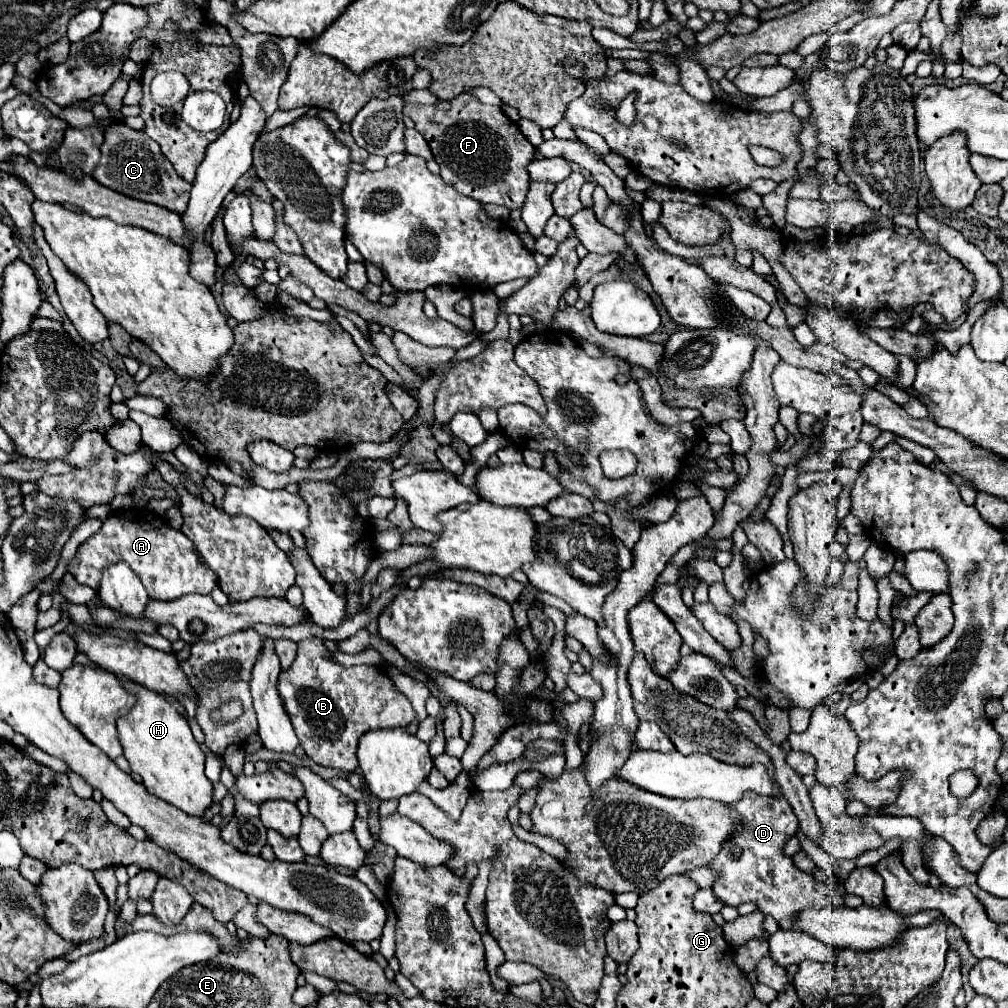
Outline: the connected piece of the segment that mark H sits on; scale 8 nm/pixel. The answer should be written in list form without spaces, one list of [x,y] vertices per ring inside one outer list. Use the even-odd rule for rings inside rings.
[[[128,677],[118,679],[122,687],[136,697],[136,705],[116,721],[124,757],[132,771],[142,777],[144,787],[152,795],[172,803],[188,815],[200,817],[212,803],[212,785],[204,775],[204,753],[194,739],[186,717],[160,693],[150,691]]]

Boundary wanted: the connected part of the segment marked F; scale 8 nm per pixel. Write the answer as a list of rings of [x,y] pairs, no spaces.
[[[462,93],[452,101],[436,101],[434,105],[406,103],[404,115],[416,123],[416,131],[428,141],[440,165],[440,177],[458,193],[480,203],[522,207],[530,187],[526,165],[534,159],[534,145],[500,107],[484,105],[478,97]]]

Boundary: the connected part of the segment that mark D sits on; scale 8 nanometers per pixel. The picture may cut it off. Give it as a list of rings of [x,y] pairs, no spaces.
[[[748,791],[744,799],[728,805],[742,819],[728,841],[724,841],[720,853],[710,861],[710,869],[718,873],[712,891],[730,907],[742,903],[756,903],[762,913],[772,915],[780,929],[792,929],[792,917],[808,907],[820,909],[828,903],[842,903],[842,897],[826,883],[816,883],[814,877],[802,873],[792,857],[784,855],[784,843],[796,835],[798,819],[784,797],[762,797]]]

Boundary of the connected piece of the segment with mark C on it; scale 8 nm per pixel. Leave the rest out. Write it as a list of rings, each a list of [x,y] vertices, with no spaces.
[[[114,121],[106,129],[104,135],[106,137],[104,137],[102,147],[100,147],[102,157],[92,173],[92,177],[100,185],[104,185],[108,189],[116,189],[118,193],[122,193],[126,197],[154,203],[154,205],[160,205],[160,207],[176,211],[176,213],[186,211],[188,201],[190,201],[186,181],[174,171],[172,163],[162,155],[160,145],[156,141],[152,141],[144,131],[130,129],[122,121],[118,121],[118,123]]]

